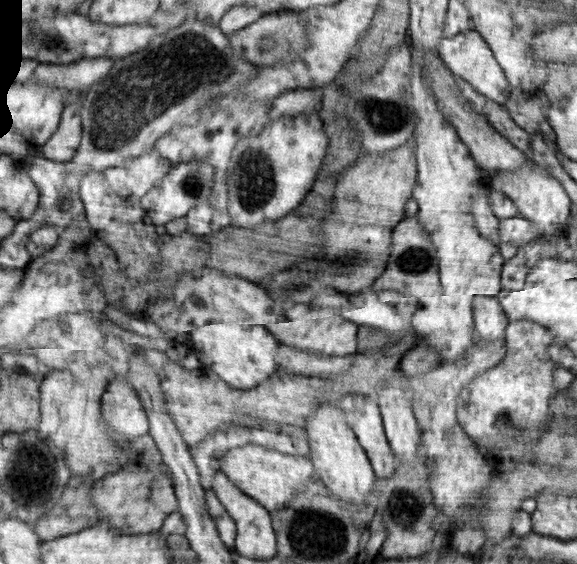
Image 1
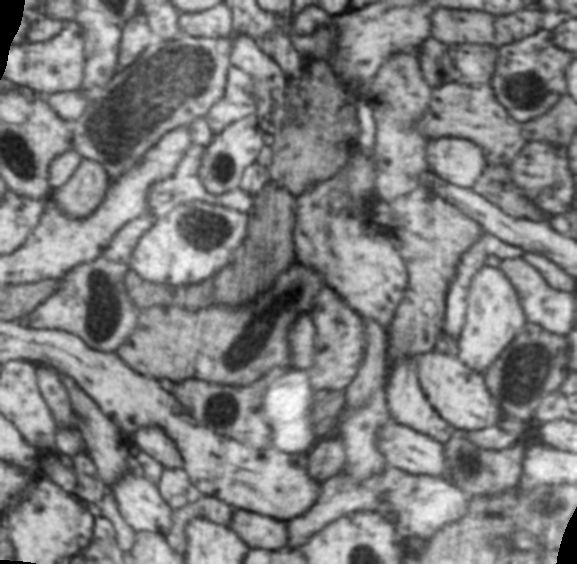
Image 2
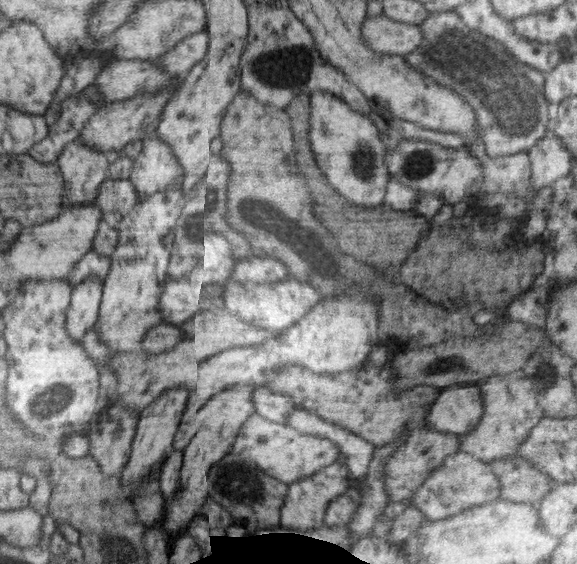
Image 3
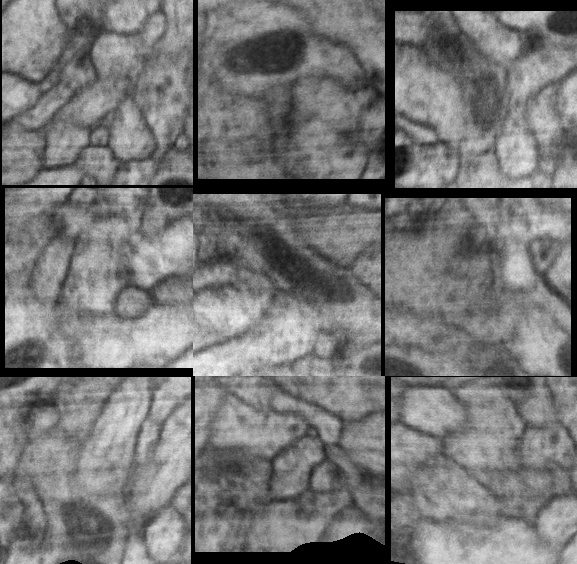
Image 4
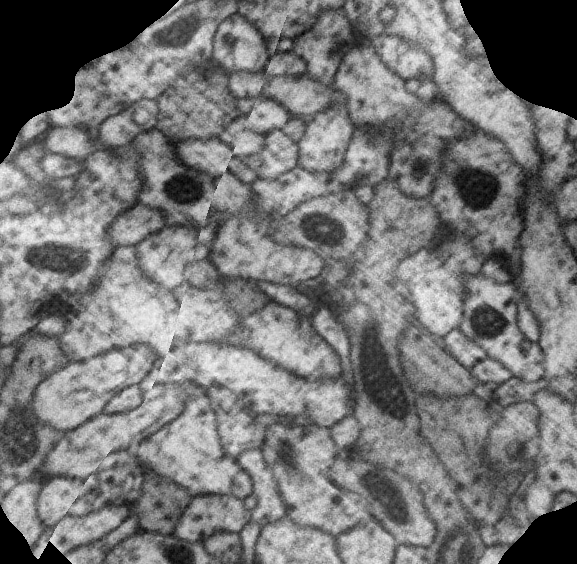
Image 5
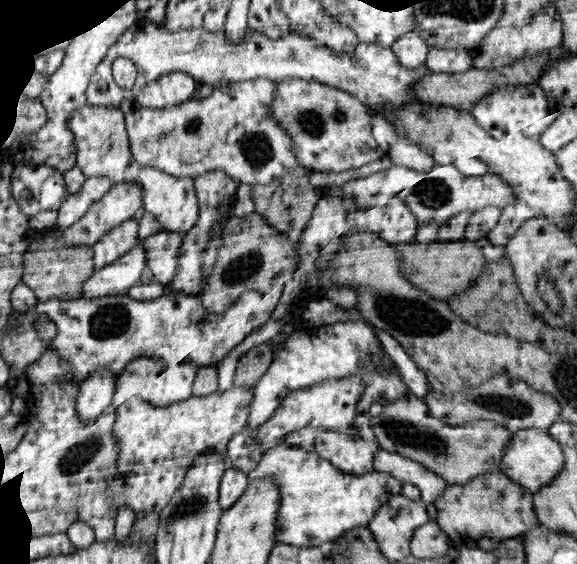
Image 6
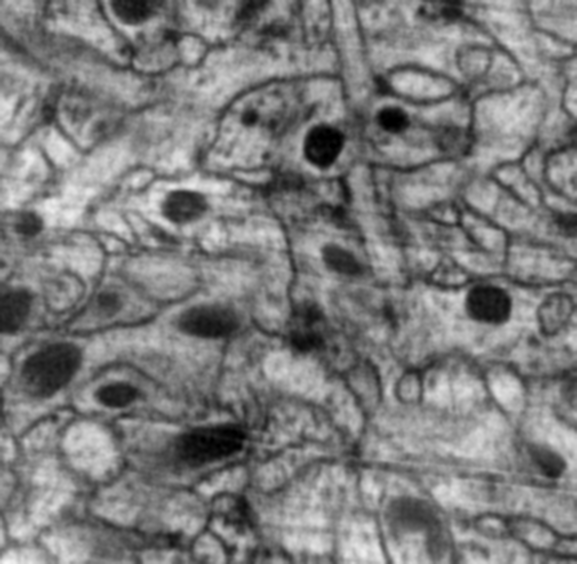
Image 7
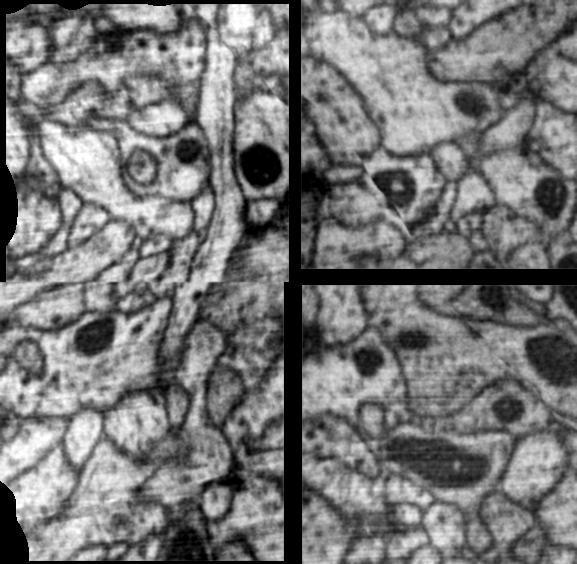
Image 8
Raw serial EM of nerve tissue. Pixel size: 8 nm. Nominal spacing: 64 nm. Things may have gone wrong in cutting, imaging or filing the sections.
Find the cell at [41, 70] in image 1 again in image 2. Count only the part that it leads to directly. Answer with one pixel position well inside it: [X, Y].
[135, 37]

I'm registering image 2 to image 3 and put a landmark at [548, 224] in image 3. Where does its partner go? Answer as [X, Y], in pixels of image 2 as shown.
[294, 55]

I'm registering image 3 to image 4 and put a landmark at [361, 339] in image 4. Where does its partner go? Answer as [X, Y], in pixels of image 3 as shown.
[414, 347]

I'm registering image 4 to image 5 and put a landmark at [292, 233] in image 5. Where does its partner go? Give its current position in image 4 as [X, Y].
[161, 212]

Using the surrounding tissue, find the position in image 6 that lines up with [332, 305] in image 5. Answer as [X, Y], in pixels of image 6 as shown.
[317, 294]

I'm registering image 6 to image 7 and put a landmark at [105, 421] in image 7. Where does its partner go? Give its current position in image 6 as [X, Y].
[522, 434]

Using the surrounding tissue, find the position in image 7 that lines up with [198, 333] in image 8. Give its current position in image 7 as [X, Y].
[385, 327]

